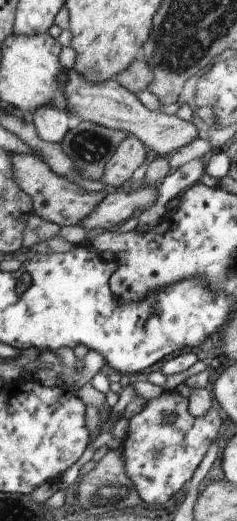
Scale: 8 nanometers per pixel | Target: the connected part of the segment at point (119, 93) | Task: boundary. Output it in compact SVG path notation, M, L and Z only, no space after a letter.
M67 70L68 83L63 89L67 101L67 115L78 121L87 121L110 129L122 130L138 138L148 149L153 149L160 156L174 153L177 149L190 143L197 136L194 124L177 116L169 116L159 111L144 108L134 94L118 85L116 80L106 80L101 84L91 84L74 70Z

